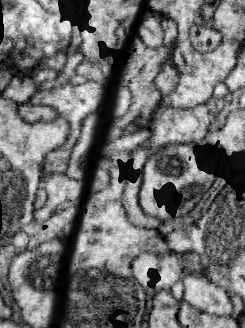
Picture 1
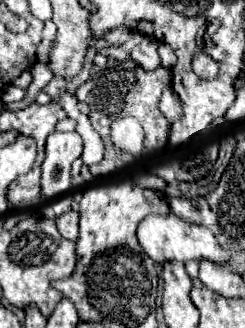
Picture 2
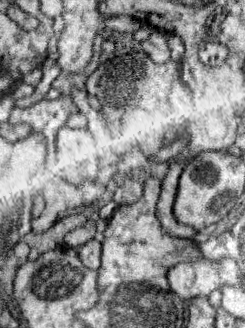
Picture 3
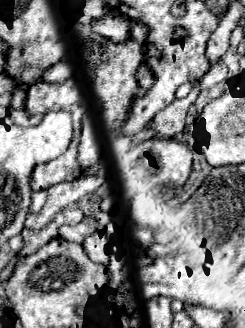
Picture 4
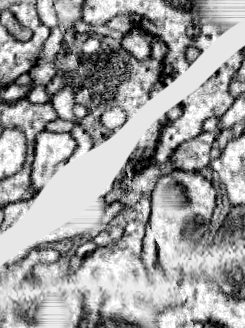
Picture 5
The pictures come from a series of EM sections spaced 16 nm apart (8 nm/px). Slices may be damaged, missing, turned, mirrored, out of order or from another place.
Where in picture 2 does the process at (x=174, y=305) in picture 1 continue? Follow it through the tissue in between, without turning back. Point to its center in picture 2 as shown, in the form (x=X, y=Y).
(x=182, y=319)

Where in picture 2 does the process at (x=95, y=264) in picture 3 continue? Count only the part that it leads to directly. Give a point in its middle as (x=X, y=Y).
(x=68, y=225)

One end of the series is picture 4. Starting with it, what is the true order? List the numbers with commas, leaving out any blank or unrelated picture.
4, 5, 2, 3, 1

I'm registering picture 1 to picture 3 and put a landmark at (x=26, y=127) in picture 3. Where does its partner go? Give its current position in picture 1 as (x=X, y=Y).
(x=48, y=110)

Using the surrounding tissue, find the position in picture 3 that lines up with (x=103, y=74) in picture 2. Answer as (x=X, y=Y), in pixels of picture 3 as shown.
(x=110, y=62)

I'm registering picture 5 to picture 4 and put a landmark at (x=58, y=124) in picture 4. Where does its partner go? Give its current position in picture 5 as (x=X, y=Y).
(x=13, y=141)

